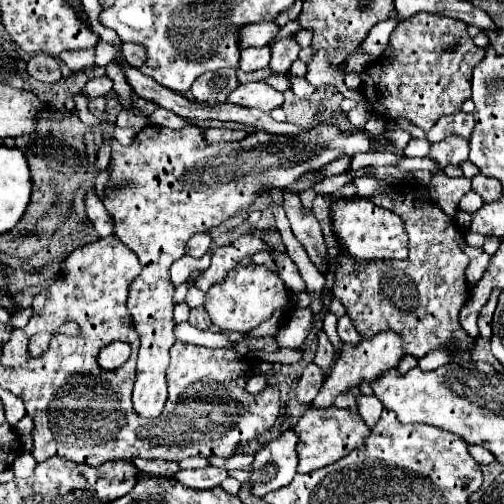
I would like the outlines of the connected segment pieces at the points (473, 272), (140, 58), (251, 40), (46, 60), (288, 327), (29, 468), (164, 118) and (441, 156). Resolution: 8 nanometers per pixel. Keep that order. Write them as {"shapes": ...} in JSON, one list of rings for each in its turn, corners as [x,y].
{"shapes":[[[[485,252],[479,258],[471,260],[471,264],[467,266],[467,282],[475,286],[475,282],[479,282],[479,278],[487,270],[487,266],[489,266],[489,254],[485,254]]],[[[123,44],[121,46],[121,52],[123,52],[123,58],[129,66],[135,66],[139,68],[143,62],[145,62],[145,54],[143,54],[143,46],[139,44]]],[[[275,22],[251,24],[251,26],[247,26],[247,30],[243,30],[243,48],[247,48],[247,46],[261,48],[261,46],[269,44],[277,36],[279,30],[281,28]]],[[[35,54],[27,64],[27,72],[39,82],[57,84],[61,80],[61,70],[59,70],[57,58],[53,58],[49,54]]],[[[293,308],[291,314],[289,314],[289,320],[283,328],[279,328],[277,332],[277,342],[281,348],[301,348],[303,340],[307,338],[309,334],[309,328],[311,328],[311,322],[313,322],[313,314],[309,308],[301,310],[301,308]]],[[[21,454],[21,456],[13,462],[13,472],[15,472],[15,476],[19,476],[19,478],[29,478],[29,476],[33,474],[35,466],[37,466],[37,462],[35,462],[35,458],[31,458],[31,454]]],[[[157,108],[151,116],[149,116],[149,124],[157,124],[161,128],[179,128],[185,124],[185,120],[181,116],[177,116],[175,112],[171,110],[165,110],[165,108]]],[[[449,134],[445,140],[435,142],[429,152],[429,158],[437,160],[441,166],[461,164],[467,160],[467,156],[469,156],[467,140],[459,138],[459,134]]]]}

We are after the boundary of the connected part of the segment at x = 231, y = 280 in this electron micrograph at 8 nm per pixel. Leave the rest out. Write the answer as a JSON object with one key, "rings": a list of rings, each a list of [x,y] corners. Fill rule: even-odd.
{"rings":[[[237,266],[233,268],[221,284],[215,284],[205,296],[205,308],[215,326],[221,330],[237,330],[249,332],[257,328],[261,322],[269,320],[277,308],[289,306],[289,290],[285,288],[283,280],[267,270],[265,266]]]}

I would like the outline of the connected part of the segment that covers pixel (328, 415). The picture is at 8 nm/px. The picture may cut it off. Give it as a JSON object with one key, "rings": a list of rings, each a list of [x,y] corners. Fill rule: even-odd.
{"rings":[[[309,404],[307,410],[303,412],[303,416],[299,418],[295,432],[299,434],[299,468],[297,468],[297,472],[305,474],[311,470],[323,468],[327,464],[333,464],[339,458],[347,456],[351,450],[363,446],[363,442],[371,430],[357,412],[335,408],[335,406],[313,408]]]}

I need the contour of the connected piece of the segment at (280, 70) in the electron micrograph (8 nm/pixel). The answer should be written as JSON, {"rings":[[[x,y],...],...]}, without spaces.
{"rings":[[[293,34],[277,40],[271,46],[271,62],[269,62],[269,68],[275,74],[287,74],[289,68],[291,68],[291,64],[297,60],[299,50],[301,50],[301,46],[295,42],[295,36]]]}

